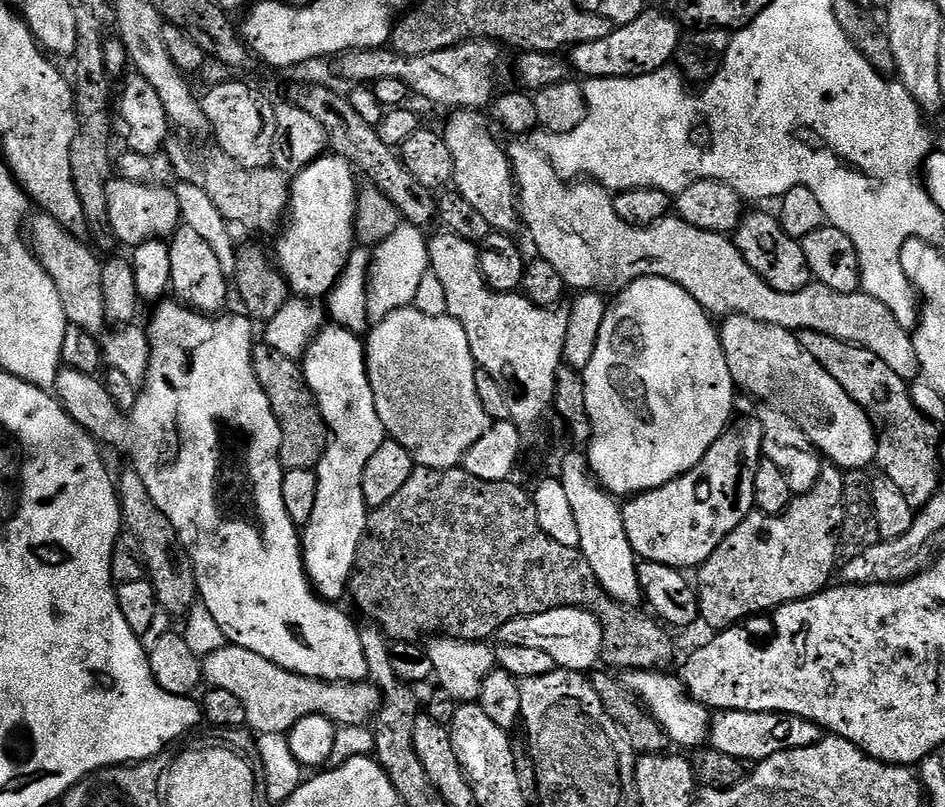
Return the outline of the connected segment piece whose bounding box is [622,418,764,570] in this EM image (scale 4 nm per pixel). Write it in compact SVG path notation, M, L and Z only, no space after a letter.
M733 419L725 428L724 433L717 438L714 446L698 462L698 466L690 469L686 475L677 480L671 480L666 486L642 492L631 497L623 505L626 538L630 538L630 546L635 550L641 561L649 560L665 564L681 570L699 569L701 564L718 550L718 546L746 517L754 512L754 474L758 470L764 456L764 435L759 419Z

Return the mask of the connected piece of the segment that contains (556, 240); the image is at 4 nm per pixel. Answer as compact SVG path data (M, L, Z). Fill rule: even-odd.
M512 142L506 148L518 185L522 224L523 227L528 227L528 232L532 235L532 244L536 247L535 255L550 262L550 266L554 266L554 270L562 274L569 289L616 294L628 288L638 278L662 278L682 286L682 290L686 290L686 294L690 294L690 298L697 300L705 312L713 317L745 316L758 322L766 322L770 326L782 326L788 332L797 334L806 330L818 330L818 334L830 334L830 338L838 338L847 344L857 344L860 348L870 350L870 354L878 354L878 358L882 358L882 362L886 362L886 366L890 366L890 370L894 370L898 378L912 382L920 376L920 363L918 354L914 354L912 332L904 328L898 318L894 318L894 314L890 314L890 310L886 310L886 306L878 302L878 298L870 298L863 290L838 294L838 290L830 290L815 282L794 294L782 294L762 282L762 278L758 278L758 274L754 274L754 270L746 266L746 258L742 258L735 243L725 233L698 230L698 226L690 226L675 214L665 216L657 224L647 224L645 228L622 222L622 218L618 218L618 210L614 210L612 205L613 193L595 182L563 180L539 148L531 143L524 143L528 142Z

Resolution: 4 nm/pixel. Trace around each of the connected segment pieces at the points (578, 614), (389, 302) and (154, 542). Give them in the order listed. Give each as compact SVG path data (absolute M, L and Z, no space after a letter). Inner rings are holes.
M555 608L533 616L519 616L497 630L495 639L505 648L527 646L542 650L554 658L557 669L565 672L591 673L601 663L602 626L592 612L584 608Z
M404 222L398 230L394 230L394 234L390 234L390 238L386 238L386 242L375 245L372 252L372 271L368 274L368 304L374 324L382 322L398 310L413 307L415 294L418 292L418 286L421 285L423 275L430 270L428 250L427 247L422 246L422 240L420 244L420 236L422 236L421 229L413 228L411 224Z
M145 503L123 505L127 531L138 538L138 542L142 542L142 554L146 554L150 579L158 594L161 609L172 618L184 618L198 600L196 571L192 569L192 560L182 546L170 518L157 511L156 504Z

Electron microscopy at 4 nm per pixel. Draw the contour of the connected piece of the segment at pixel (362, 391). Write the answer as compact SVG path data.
M339 326L325 327L308 345L302 367L304 380L330 433L328 449L315 469L318 502L314 502L310 522L302 528L304 571L321 600L340 602L349 591L358 546L368 525L370 509L362 494L362 474L386 433L374 406L366 344L357 333Z

